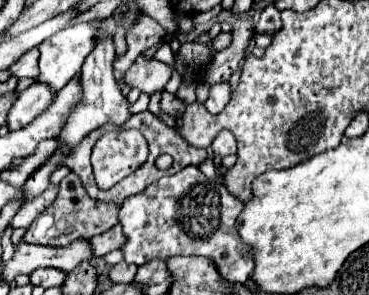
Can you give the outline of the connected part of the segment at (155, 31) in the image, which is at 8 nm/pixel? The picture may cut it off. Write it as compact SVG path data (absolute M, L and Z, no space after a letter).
M141 16L137 20L137 24L125 34L127 38L127 52L115 60L113 68L117 68L119 72L127 72L127 68L131 68L131 64L135 62L137 56L141 56L145 50L153 48L155 44L163 42L163 38L167 36L167 30L161 28L153 18L149 16Z

